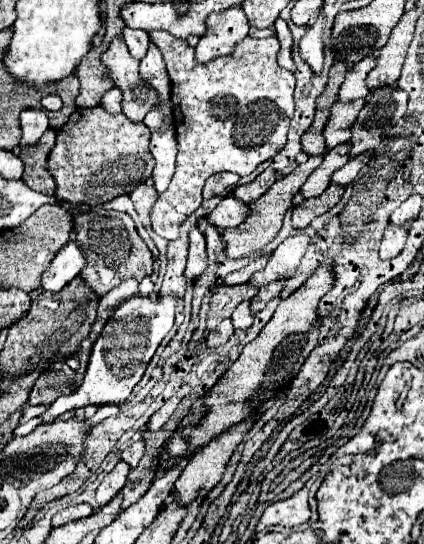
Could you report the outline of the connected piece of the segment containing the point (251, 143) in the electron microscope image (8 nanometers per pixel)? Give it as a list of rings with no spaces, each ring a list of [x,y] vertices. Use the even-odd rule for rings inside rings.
[[[150,30],[154,42],[166,62],[172,80],[174,126],[178,140],[176,172],[164,194],[152,206],[150,222],[156,234],[176,240],[180,226],[202,204],[204,180],[216,172],[252,174],[262,162],[276,156],[284,144],[294,114],[294,76],[276,64],[276,36],[240,40],[228,56],[218,56],[206,64],[196,60],[196,52],[186,40],[174,38],[164,30]]]

